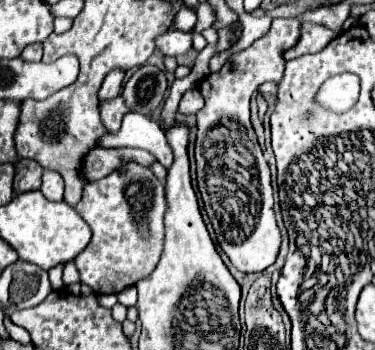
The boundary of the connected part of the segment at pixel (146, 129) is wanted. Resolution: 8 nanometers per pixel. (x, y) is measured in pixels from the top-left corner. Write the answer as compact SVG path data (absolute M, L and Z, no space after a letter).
M128 112L122 120L122 128L118 134L104 134L106 146L128 146L128 148L144 148L160 160L162 166L172 164L172 150L164 138L164 132L158 122L148 116L140 116L136 112Z

